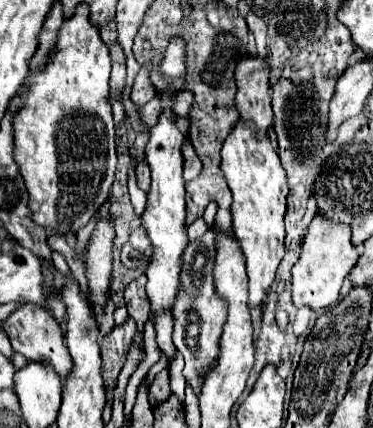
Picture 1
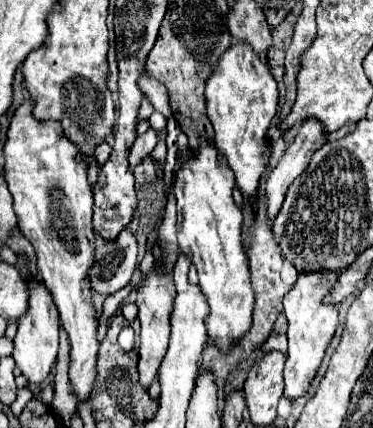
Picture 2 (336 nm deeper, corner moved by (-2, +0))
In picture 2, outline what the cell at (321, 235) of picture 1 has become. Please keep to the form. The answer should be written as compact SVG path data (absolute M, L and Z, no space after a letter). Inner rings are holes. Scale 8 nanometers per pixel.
M309 273L309 275L299 275L293 291L289 291L283 299L285 315L289 321L287 329L287 339L289 339L289 351L287 351L287 361L285 361L285 399L293 401L309 389L313 377L317 375L317 369L321 365L321 359L325 355L325 349L335 335L335 329L339 325L339 313L333 305L323 305L323 297L331 291L333 283L337 281L337 273L331 275L319 275L319 273Z

